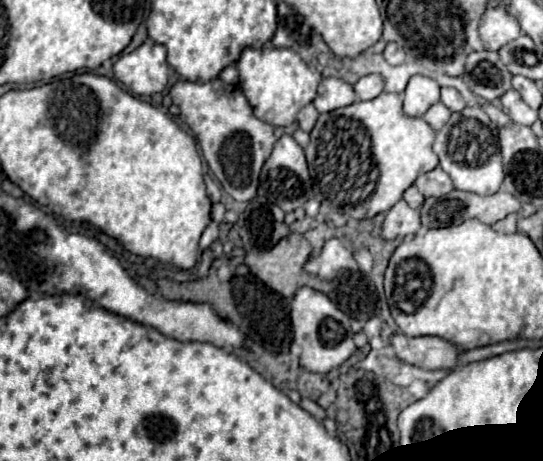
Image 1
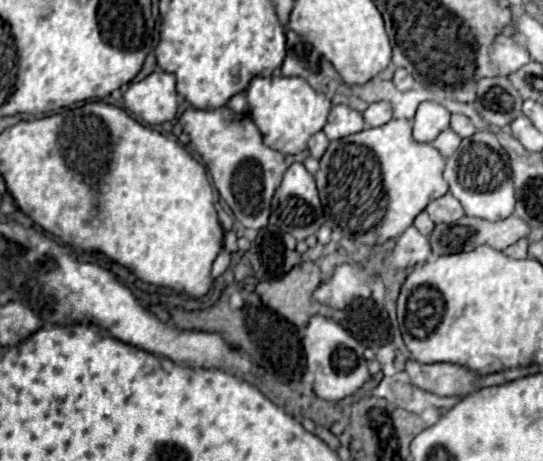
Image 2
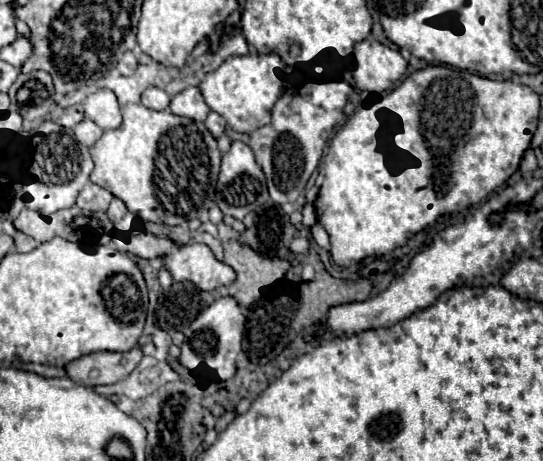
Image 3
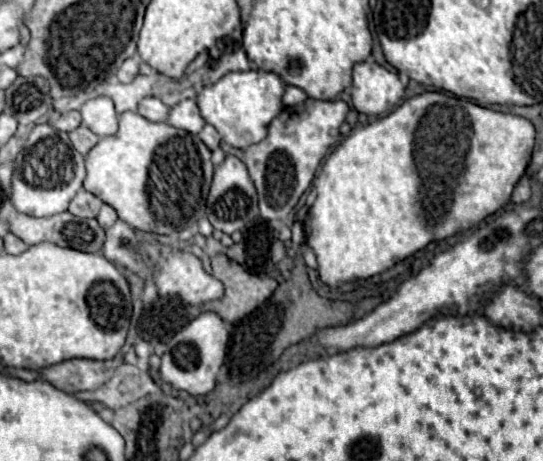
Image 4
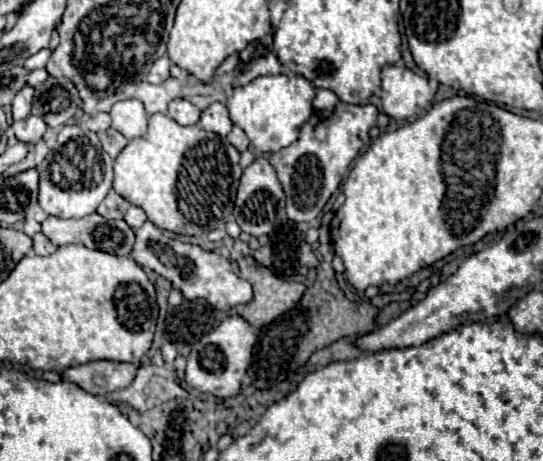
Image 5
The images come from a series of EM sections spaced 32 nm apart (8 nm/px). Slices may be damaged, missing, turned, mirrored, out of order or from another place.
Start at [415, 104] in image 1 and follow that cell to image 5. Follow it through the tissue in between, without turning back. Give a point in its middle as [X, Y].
[129, 117]

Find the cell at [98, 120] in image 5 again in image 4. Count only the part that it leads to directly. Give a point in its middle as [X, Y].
[69, 122]

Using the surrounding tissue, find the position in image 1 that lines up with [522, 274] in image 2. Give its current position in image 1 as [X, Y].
[511, 249]

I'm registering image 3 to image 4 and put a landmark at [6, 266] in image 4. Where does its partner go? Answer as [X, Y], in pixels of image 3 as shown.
[18, 264]

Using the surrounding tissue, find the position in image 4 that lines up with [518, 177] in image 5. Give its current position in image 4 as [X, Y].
[489, 172]

